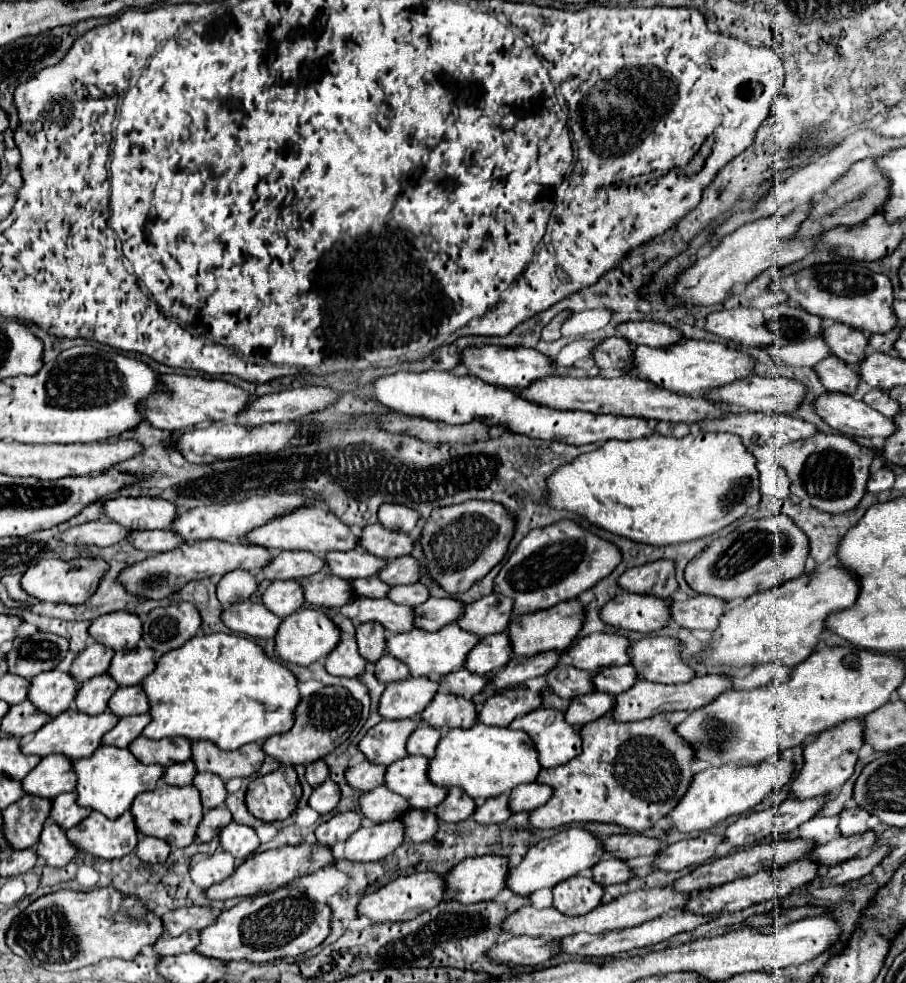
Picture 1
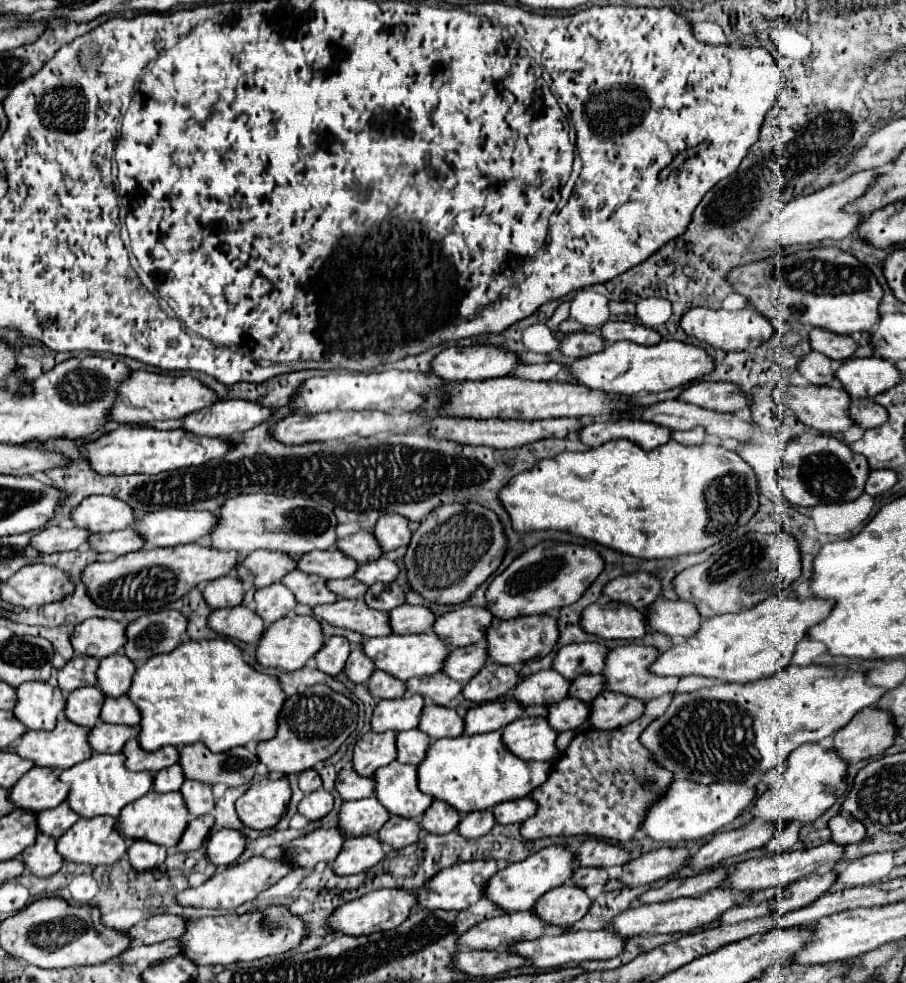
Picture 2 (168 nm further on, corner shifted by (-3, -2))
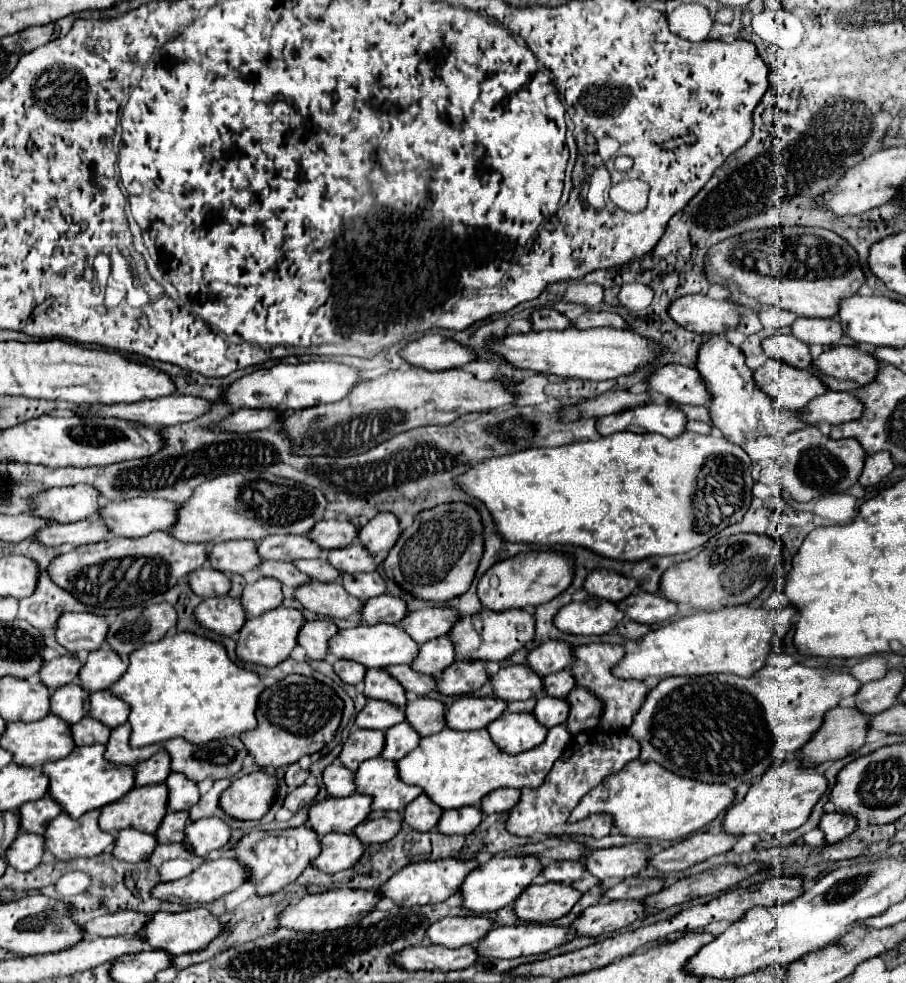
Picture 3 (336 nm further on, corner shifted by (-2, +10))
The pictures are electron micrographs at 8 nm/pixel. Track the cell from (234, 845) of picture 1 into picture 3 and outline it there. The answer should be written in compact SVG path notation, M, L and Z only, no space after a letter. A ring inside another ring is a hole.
M201 818L185 830L185 844L197 856L207 856L211 850L223 848L231 838L231 826L221 818Z

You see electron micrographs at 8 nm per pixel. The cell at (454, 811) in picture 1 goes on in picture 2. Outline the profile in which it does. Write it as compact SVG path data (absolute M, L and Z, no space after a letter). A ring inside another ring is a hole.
M434 800L432 806L424 812L420 826L430 834L446 834L454 830L458 822L460 822L460 816L458 812L454 812L454 808L450 808L448 804L442 804L440 800Z

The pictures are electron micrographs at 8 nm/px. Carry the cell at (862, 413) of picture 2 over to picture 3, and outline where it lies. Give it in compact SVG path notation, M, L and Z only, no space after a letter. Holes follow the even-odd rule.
M825 392L823 396L815 398L799 416L807 420L809 424L817 424L821 420L827 420L831 424L841 424L841 422L851 422L861 418L861 400L853 396L851 392Z

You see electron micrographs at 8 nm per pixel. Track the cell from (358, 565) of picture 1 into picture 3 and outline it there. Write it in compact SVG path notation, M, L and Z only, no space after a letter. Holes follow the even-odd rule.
M267 536L259 542L257 552L263 560L311 560L323 550L307 536Z

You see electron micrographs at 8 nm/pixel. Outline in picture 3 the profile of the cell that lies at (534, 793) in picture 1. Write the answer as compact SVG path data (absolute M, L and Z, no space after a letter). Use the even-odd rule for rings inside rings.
M499 788L499 790L493 790L489 792L483 800L481 800L481 810L485 814L495 814L495 812L509 812L517 800L521 798L519 796L521 792L517 788Z

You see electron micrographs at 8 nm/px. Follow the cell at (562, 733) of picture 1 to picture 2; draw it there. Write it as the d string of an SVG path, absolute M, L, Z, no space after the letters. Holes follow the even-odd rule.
M518 718L502 730L502 740L514 756L522 760L550 760L556 750L558 732L554 732L546 718Z

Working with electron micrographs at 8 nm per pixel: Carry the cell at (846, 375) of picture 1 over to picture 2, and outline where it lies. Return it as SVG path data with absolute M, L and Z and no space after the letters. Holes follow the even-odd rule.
M808 352L798 362L798 372L812 384L830 384L834 380L834 370L830 368L830 358L820 352Z

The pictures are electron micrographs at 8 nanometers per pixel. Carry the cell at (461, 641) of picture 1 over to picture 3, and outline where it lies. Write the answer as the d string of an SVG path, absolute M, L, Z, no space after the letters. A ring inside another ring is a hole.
M359 624L355 628L339 630L337 636L329 642L329 654L335 658L347 658L361 662L367 668L387 668L393 664L411 664L417 658L419 644L405 636L405 630L399 624Z

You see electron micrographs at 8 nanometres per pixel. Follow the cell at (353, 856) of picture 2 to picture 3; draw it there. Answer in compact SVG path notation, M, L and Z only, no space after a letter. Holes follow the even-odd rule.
M355 832L347 834L325 834L321 838L321 854L315 858L315 866L323 872L341 872L357 864L365 854L365 844L357 840Z

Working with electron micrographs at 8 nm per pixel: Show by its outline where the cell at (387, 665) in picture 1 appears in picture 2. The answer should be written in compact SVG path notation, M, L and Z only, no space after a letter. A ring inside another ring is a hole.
M374 672L368 682L368 692L376 700L394 700L402 698L406 694L406 688L402 680L394 680L392 676L386 676L382 672Z

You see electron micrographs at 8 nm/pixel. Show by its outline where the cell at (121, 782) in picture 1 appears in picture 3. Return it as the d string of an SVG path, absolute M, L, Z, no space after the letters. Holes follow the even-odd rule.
M103 744L75 748L67 758L49 762L41 770L45 776L49 776L49 796L57 800L63 812L67 812L73 818L79 818L89 810L97 810L111 802L117 802L131 788L135 788L135 768L109 764L105 760Z

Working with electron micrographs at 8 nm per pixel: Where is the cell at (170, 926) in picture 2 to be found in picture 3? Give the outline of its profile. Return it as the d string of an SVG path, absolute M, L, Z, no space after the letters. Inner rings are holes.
M115 912L101 916L93 922L83 924L85 932L89 938L97 936L123 936L123 934L137 934L137 928L149 920L151 914L141 914L141 912Z

